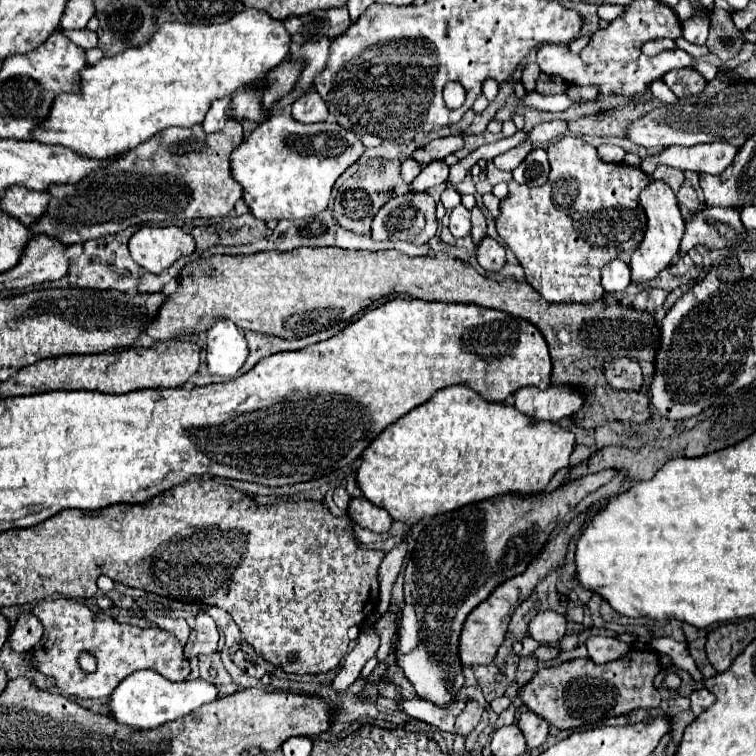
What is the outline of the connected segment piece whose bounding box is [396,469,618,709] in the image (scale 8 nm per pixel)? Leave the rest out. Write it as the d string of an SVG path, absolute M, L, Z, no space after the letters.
M604 469L604 471L600 471L600 473L592 473L592 475L584 475L584 477L580 477L580 479L572 479L572 481L564 483L562 487L558 487L558 489L554 489L554 491L550 491L550 493L534 493L534 495L506 493L506 495L498 495L498 497L492 497L492 499L486 499L486 501L480 501L480 503L474 503L474 505L466 505L466 507L462 507L462 509L450 511L450 513L442 513L442 515L436 515L436 517L428 519L428 523L420 529L420 533L418 533L418 537L416 537L416 545L414 545L414 549L412 549L412 555L410 555L410 559L408 559L408 563L406 563L406 571L404 571L404 579L406 579L406 583L404 583L404 607L402 607L402 621L400 621L398 643L396 643L396 649L398 649L398 665L402 667L406 679L414 685L416 693L418 693L422 699L426 699L426 701L430 701L430 703L434 703L434 705L438 705L438 707L442 707L442 709L448 707L448 705L454 701L454 695L460 691L460 687L462 687L462 683L464 683L462 665L460 665L460 659L458 659L458 637L460 637L460 629L462 629L462 623L464 623L466 615L468 615L474 607L478 607L482 601L486 601L486 599L492 595L492 591L494 591L498 585L502 585L506 579L512 579L512 577L516 577L516 575L520 575L520 573L524 573L524 571L528 569L528 565L542 553L542 549L544 549L544 545L548 543L552 531L564 521L564 517L570 517L572 511L574 511L574 507L576 507L586 495L590 495L590 493L594 493L598 487L606 485L616 473L618 473L618 471L614 471L614 469Z

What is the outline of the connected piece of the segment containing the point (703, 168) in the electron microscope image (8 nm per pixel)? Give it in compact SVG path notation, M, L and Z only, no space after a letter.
M708 143L708 145L694 145L694 147L666 147L656 155L648 155L642 159L640 169L646 175L652 175L656 167L668 165L680 171L696 171L696 173L712 173L720 175L738 153L736 147L730 143Z

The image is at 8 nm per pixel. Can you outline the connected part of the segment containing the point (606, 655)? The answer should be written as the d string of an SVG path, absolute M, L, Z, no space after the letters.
M588 637L584 641L584 645L588 647L588 655L594 663L608 663L608 661L614 661L614 659L620 659L622 655L628 653L628 645L618 641L618 639L612 639L612 637Z

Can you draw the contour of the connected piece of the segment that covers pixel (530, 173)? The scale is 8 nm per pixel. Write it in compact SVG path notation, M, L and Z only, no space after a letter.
M534 149L530 151L530 155L512 171L514 179L518 183L526 183L526 185L542 185L548 179L548 155L544 149Z

